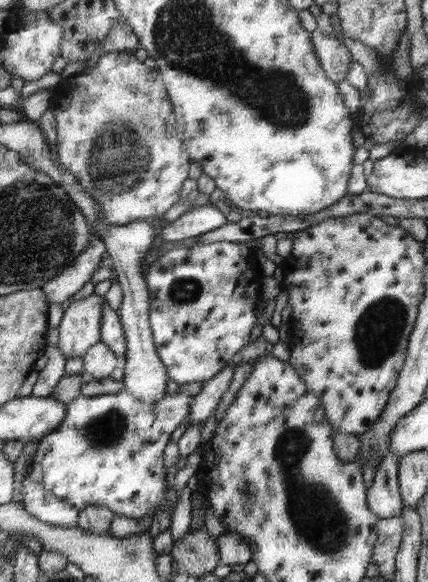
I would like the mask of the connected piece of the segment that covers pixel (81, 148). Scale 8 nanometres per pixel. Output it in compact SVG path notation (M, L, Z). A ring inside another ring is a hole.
M127 51L104 53L97 60L95 67L87 69L87 71L83 70L72 77L62 79L58 85L53 87L50 110L57 122L57 141L52 145L54 148L54 159L63 168L69 170L69 172L73 172L73 176L77 176L77 180L84 186L85 192L91 193L93 200L97 200L97 204L101 204L101 216L105 218L107 224L113 224L113 226L124 225L141 219L158 221L171 206L175 206L181 200L180 192L183 182L189 178L191 158L184 147L184 141L181 142L183 139L177 136L173 104L169 101L167 89L163 88L163 78L161 78L159 71L155 72L155 70L151 70L141 60L137 60L133 54L127 54Z

